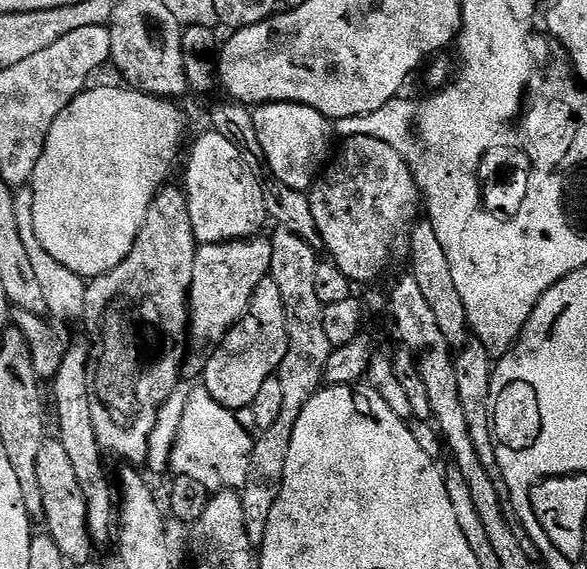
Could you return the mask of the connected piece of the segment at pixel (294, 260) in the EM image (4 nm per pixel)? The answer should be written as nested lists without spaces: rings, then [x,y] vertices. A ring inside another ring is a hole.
[[[277,229],[276,235],[271,235],[270,243],[272,246],[272,269],[270,276],[274,284],[278,284],[278,293],[282,296],[282,308],[284,309],[284,323],[286,324],[286,336],[288,341],[284,357],[281,358],[278,367],[278,377],[282,384],[282,412],[278,412],[278,420],[270,424],[270,428],[259,431],[258,437],[252,444],[252,455],[250,456],[250,468],[246,472],[246,484],[243,490],[239,491],[242,500],[242,512],[244,513],[245,530],[253,544],[264,541],[266,532],[266,520],[270,520],[270,508],[274,508],[274,500],[278,500],[280,491],[280,481],[286,468],[286,452],[290,452],[290,436],[294,436],[294,424],[306,408],[306,404],[311,400],[312,395],[321,389],[324,379],[324,365],[328,355],[332,353],[334,347],[326,340],[324,335],[324,315],[314,290],[314,272],[318,263],[317,251],[309,246],[302,239],[284,229]]]

